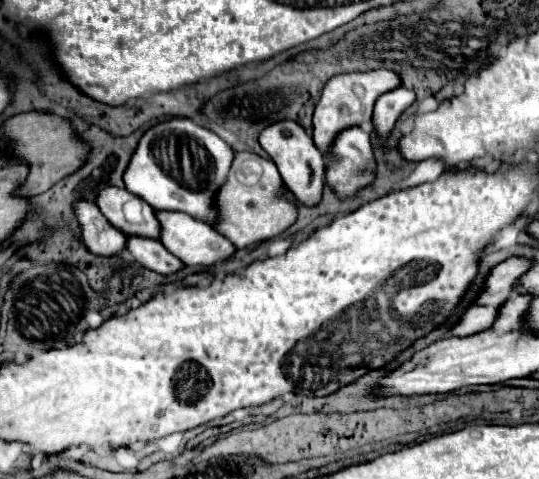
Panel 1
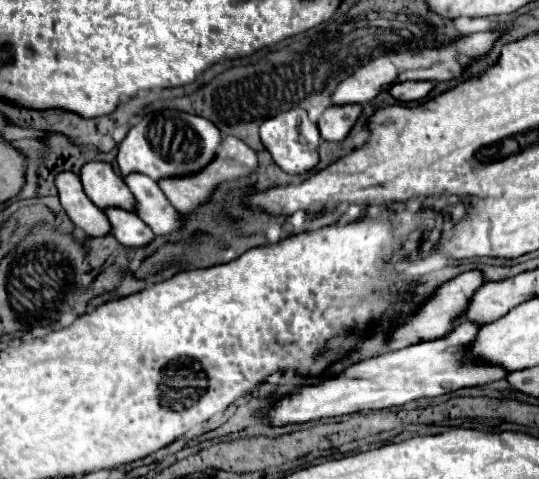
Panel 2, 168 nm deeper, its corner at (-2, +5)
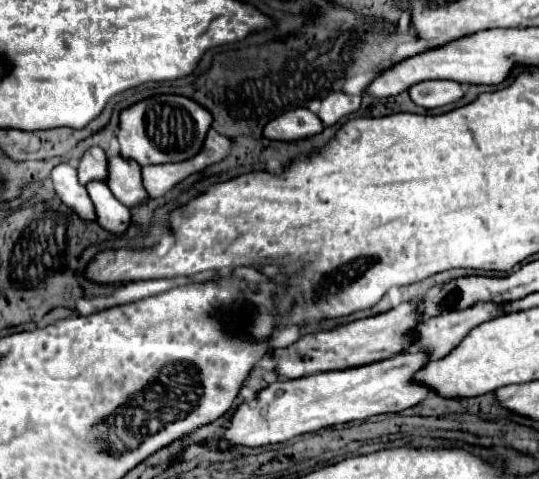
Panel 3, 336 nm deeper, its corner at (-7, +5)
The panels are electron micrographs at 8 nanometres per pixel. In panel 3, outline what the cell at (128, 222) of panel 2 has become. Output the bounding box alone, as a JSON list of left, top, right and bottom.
[87,183,131,233]

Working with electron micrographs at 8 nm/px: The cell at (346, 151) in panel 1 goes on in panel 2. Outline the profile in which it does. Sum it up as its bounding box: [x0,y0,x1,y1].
[318,105,362,143]

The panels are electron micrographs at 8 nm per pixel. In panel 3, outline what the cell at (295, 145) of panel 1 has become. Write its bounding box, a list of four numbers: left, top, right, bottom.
[263,107,323,141]

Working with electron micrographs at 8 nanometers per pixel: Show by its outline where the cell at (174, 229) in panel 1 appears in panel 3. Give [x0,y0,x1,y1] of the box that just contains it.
[107,157,147,209]

